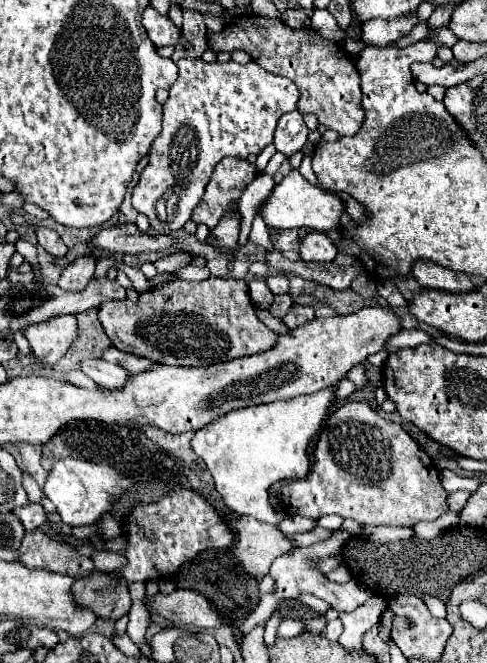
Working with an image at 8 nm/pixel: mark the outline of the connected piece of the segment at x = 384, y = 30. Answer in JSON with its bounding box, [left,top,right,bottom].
[360,17,418,45]

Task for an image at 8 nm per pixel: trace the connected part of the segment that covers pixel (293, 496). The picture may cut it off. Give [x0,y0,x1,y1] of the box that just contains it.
[282,401,446,525]

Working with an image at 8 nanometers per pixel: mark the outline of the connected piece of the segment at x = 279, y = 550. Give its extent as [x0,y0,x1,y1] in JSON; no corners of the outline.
[234,517,296,575]

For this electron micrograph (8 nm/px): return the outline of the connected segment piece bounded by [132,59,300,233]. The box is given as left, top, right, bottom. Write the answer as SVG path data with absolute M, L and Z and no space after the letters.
M180 59L176 63L178 79L170 87L170 95L164 107L162 131L152 143L148 153L148 165L144 167L138 185L132 191L132 207L138 213L144 213L150 221L150 227L158 233L178 231L190 219L192 209L204 195L204 187L210 181L210 175L216 163L226 157L240 157L246 159L248 155L258 155L266 145L274 141L274 129L278 119L288 113L296 111L296 103L300 99L300 91L294 81L272 75L264 71L256 63L238 65L238 63L204 63L202 59Z

